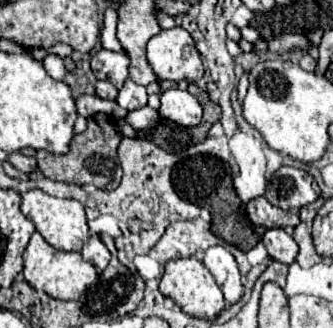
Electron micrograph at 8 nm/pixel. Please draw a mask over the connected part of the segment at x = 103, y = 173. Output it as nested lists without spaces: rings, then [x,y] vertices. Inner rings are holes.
[[[97,113],[97,115],[87,119],[87,129],[73,137],[69,153],[53,155],[53,153],[47,153],[47,151],[37,151],[37,157],[35,157],[37,167],[45,177],[49,177],[53,181],[75,183],[75,185],[93,183],[99,189],[111,191],[121,181],[121,165],[119,165],[119,159],[117,159],[119,141],[121,141],[121,135],[117,133],[111,119],[103,113]]]

